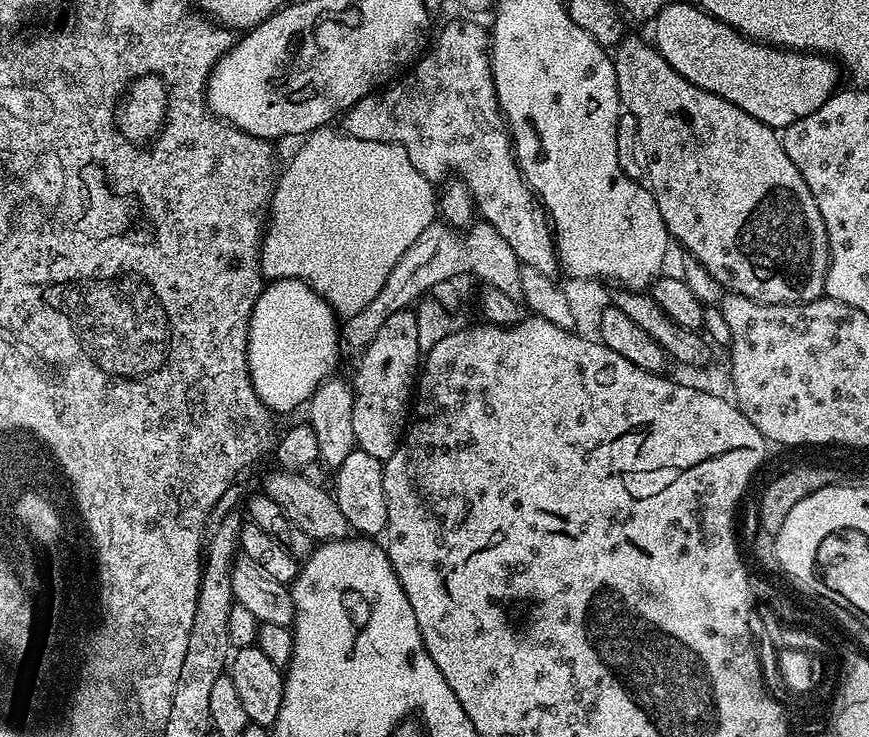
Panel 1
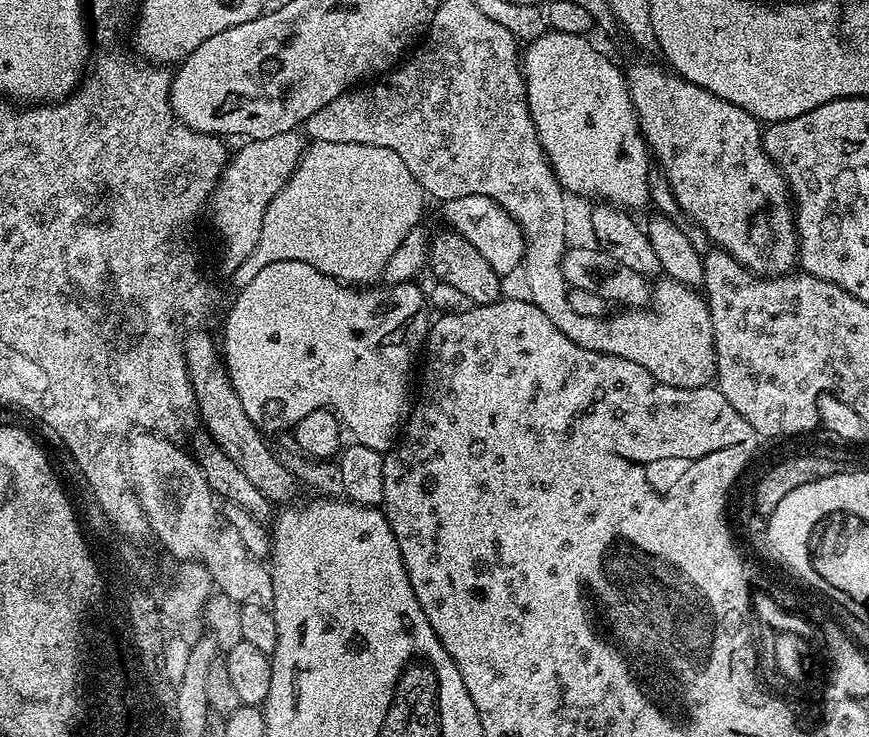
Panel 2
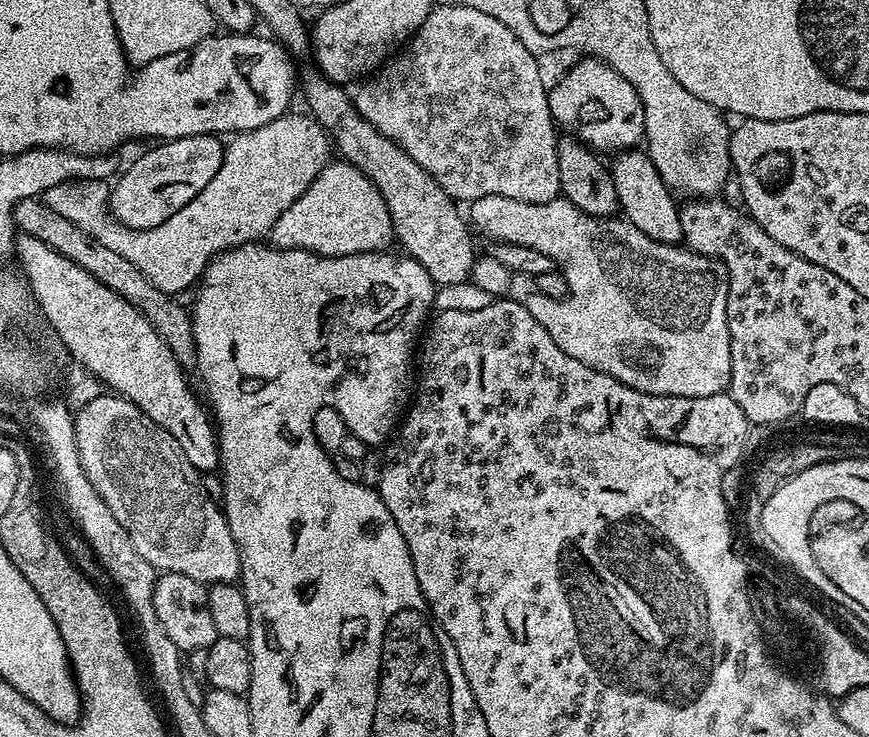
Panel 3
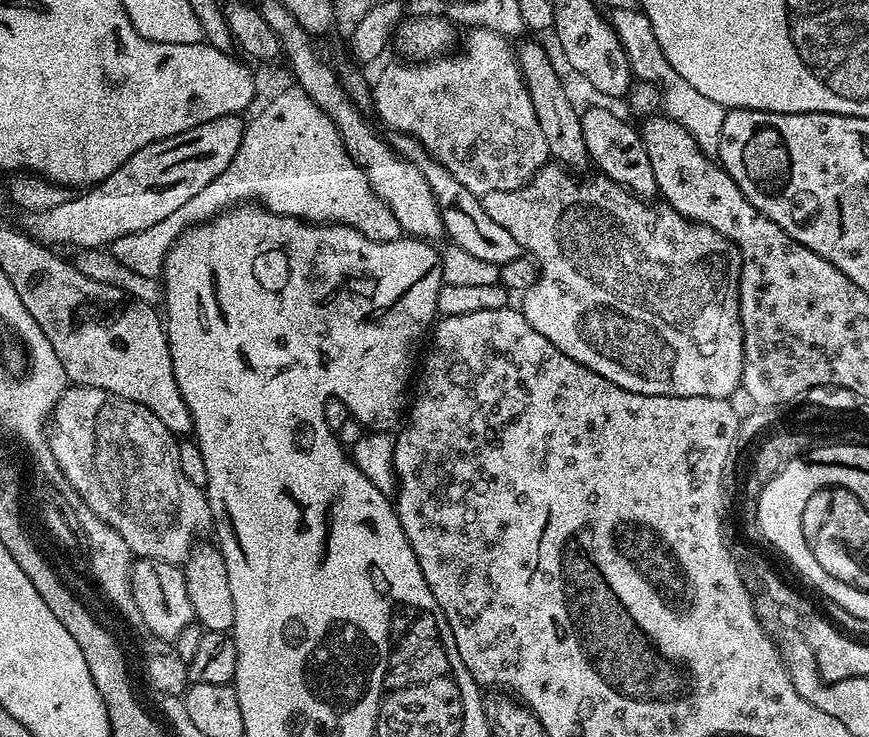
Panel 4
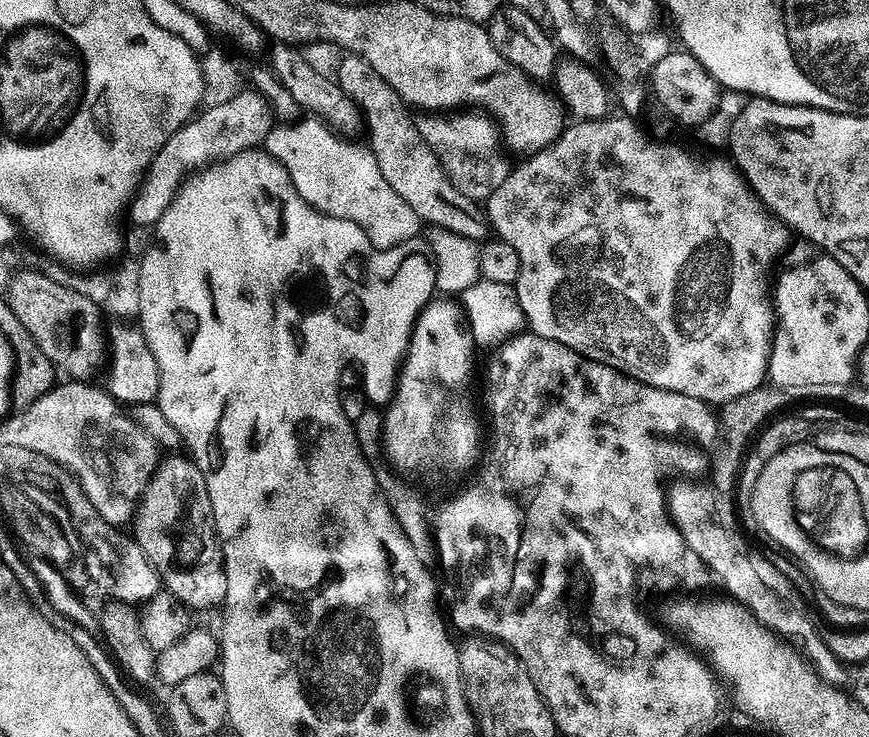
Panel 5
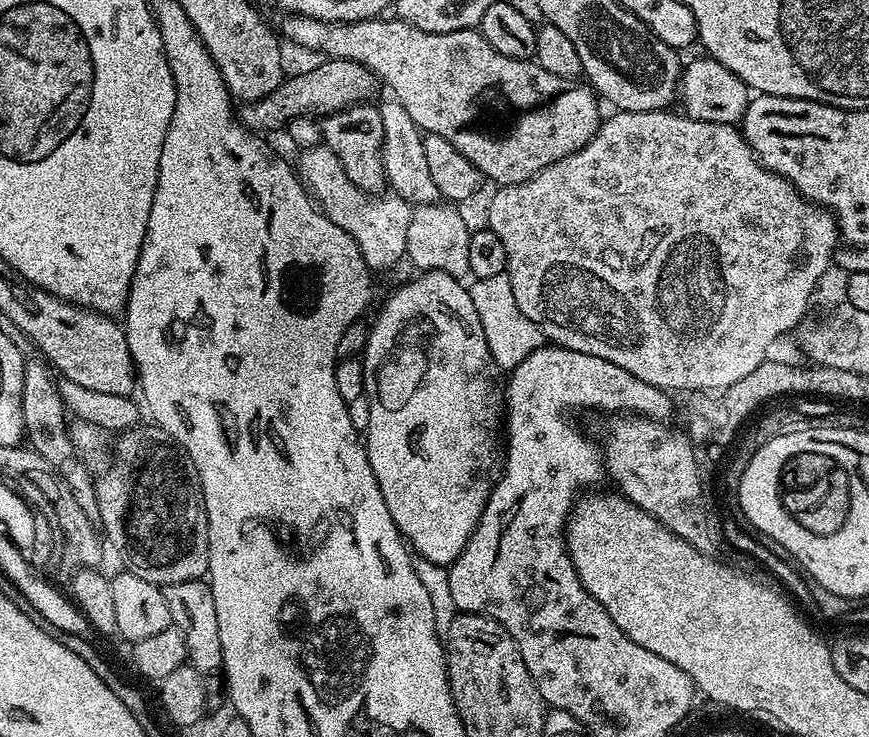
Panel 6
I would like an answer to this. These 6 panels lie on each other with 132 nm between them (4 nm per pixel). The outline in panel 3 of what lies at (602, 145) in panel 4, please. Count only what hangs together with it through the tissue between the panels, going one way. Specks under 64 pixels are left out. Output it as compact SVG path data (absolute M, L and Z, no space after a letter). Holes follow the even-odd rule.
M621 150L615 153L610 171L614 178L619 209L625 219L660 244L677 244L683 239L680 208L644 150Z

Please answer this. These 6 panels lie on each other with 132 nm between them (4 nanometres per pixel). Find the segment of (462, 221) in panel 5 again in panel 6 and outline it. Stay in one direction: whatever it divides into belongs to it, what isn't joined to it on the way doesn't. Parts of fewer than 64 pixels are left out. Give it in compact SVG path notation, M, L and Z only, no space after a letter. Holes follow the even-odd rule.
M388 98L384 104L379 105L380 113L382 114L383 126L383 166L385 181L391 188L391 191L407 201L413 206L421 204L435 204L441 199L440 191L434 184L434 178L430 175L430 170L427 167L425 156L425 146L423 135L417 124L407 113L406 108L402 106L399 100L395 98Z

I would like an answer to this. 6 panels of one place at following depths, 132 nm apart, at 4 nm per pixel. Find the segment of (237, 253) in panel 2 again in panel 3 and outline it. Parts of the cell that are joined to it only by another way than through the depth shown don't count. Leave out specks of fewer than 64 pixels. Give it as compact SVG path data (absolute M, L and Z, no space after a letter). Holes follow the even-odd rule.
M292 110L274 118L274 122L266 122L266 126L235 133L227 141L222 166L218 166L218 174L214 174L214 178L210 178L210 183L199 190L190 202L186 202L182 210L170 214L170 218L166 218L166 222L158 222L158 226L127 228L113 220L108 207L110 188L102 180L67 180L50 186L50 190L43 192L42 199L46 206L50 206L50 210L54 210L54 214L62 214L62 218L74 222L74 226L82 226L82 230L86 230L90 238L98 238L102 246L107 246L111 252L122 254L122 258L126 258L126 262L142 270L142 274L146 274L146 278L150 278L150 282L154 282L158 290L169 294L181 294L180 292L186 291L188 287L191 289L199 281L213 256L229 252L239 244L251 244L267 237L278 214L282 214L286 206L293 204L308 189L310 182L314 182L314 178L318 178L318 174L328 165L329 135L311 115L303 115L299 116Z

